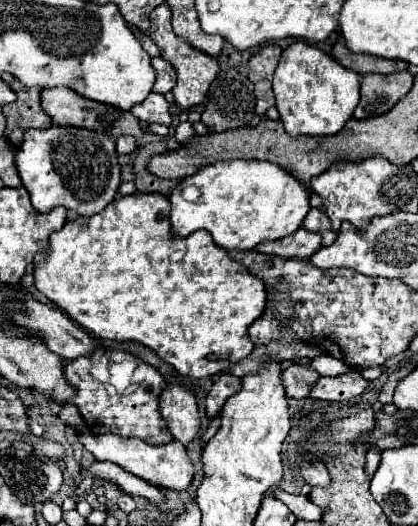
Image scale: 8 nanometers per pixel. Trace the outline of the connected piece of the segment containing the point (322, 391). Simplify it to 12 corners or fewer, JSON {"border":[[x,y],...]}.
{"border":[[359,370],[319,378],[311,398],[343,402],[367,388]]}

